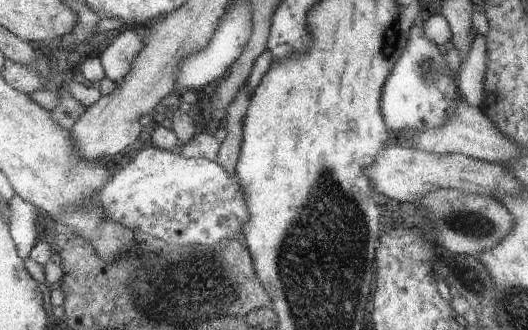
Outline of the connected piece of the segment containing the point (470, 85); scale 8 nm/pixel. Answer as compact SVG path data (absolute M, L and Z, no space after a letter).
M485 36L473 39L469 57L458 68L456 84L458 93L472 106L481 108L485 97L484 75L487 67Z

